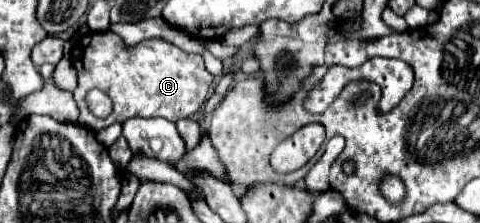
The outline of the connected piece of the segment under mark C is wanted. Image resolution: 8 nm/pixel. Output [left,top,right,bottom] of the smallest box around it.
[71,31,213,131]

